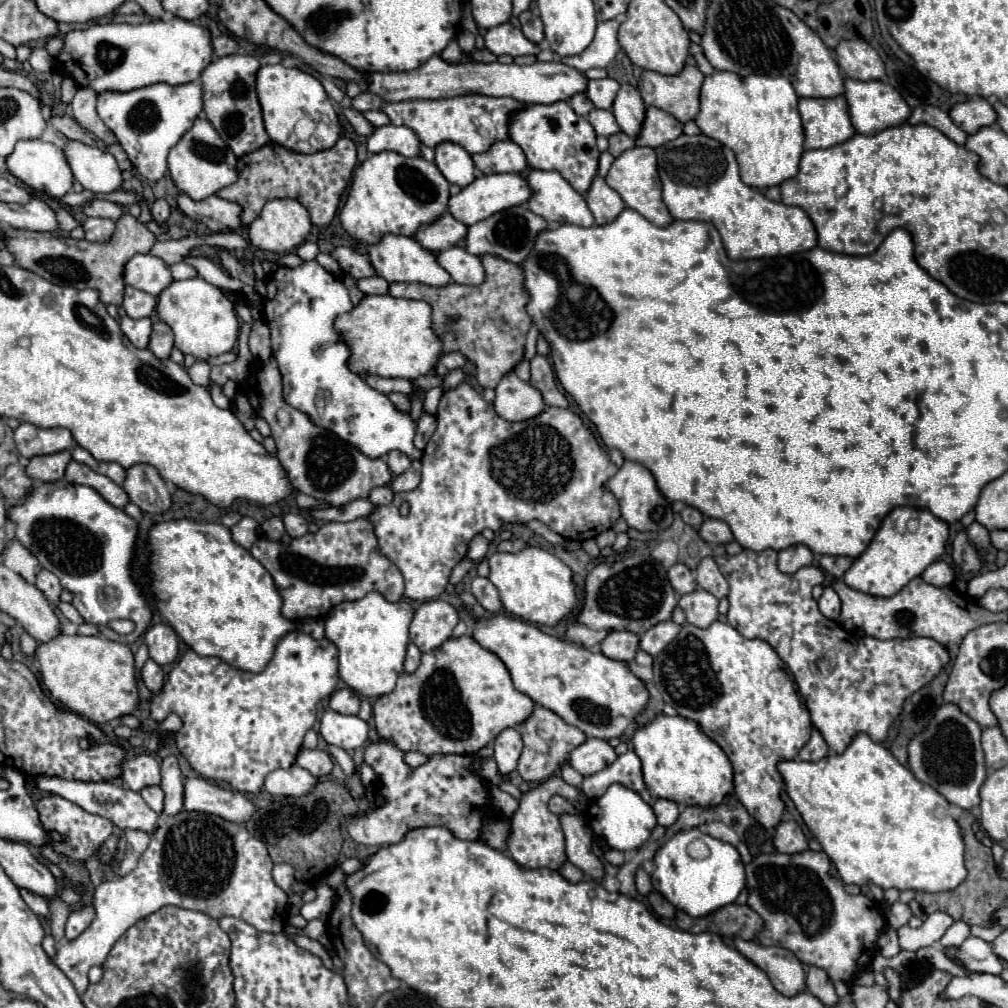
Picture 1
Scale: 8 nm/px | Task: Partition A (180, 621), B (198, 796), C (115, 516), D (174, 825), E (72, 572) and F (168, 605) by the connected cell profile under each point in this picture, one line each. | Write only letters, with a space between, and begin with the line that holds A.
A F
B
C E
D

